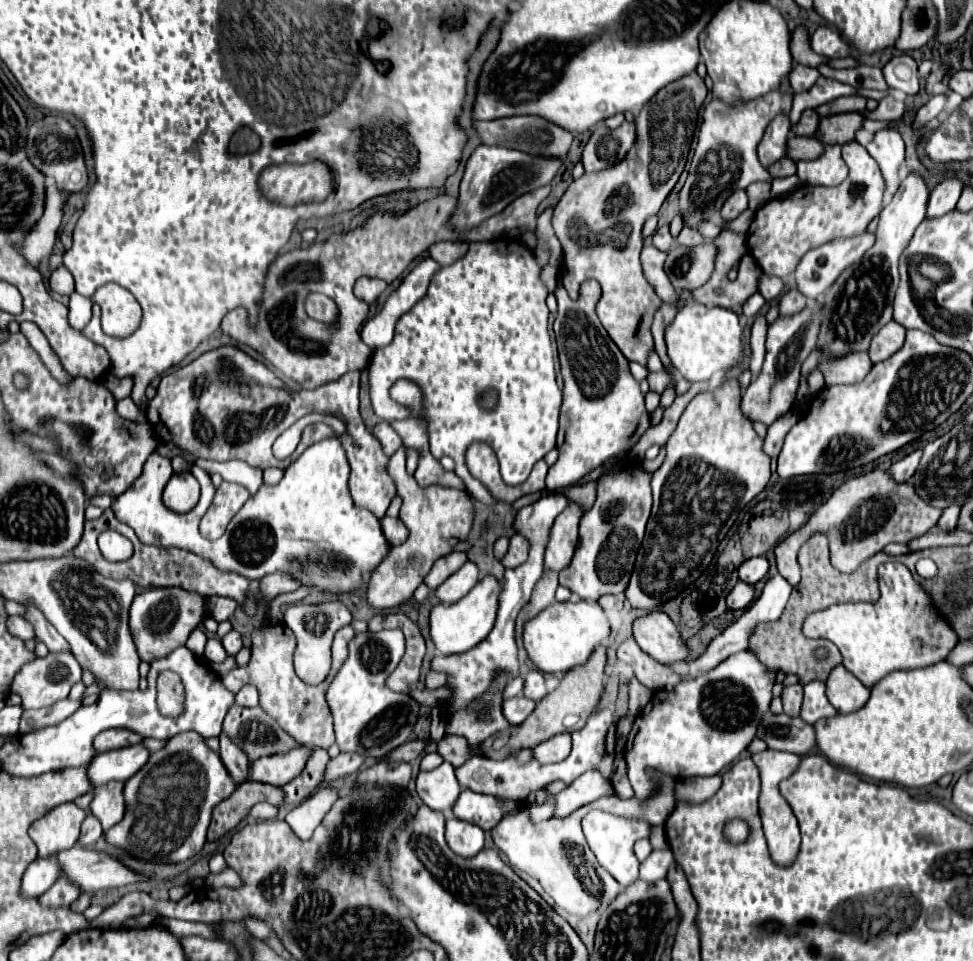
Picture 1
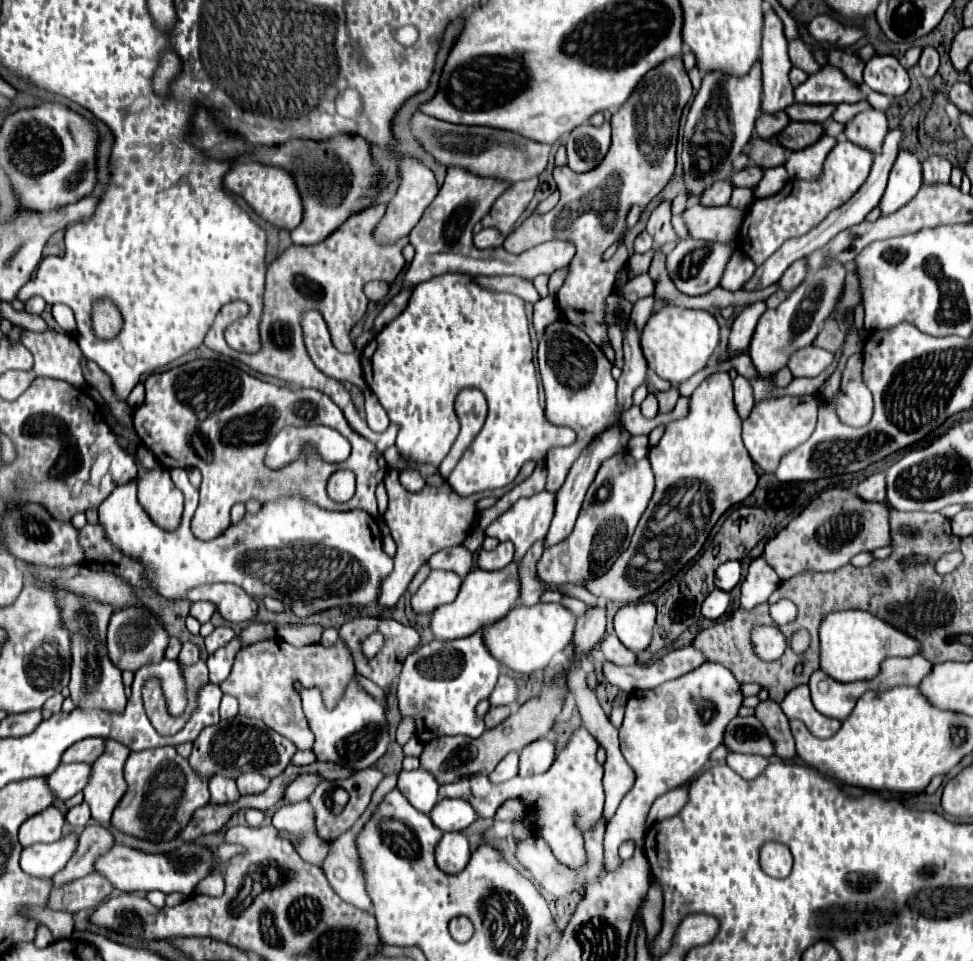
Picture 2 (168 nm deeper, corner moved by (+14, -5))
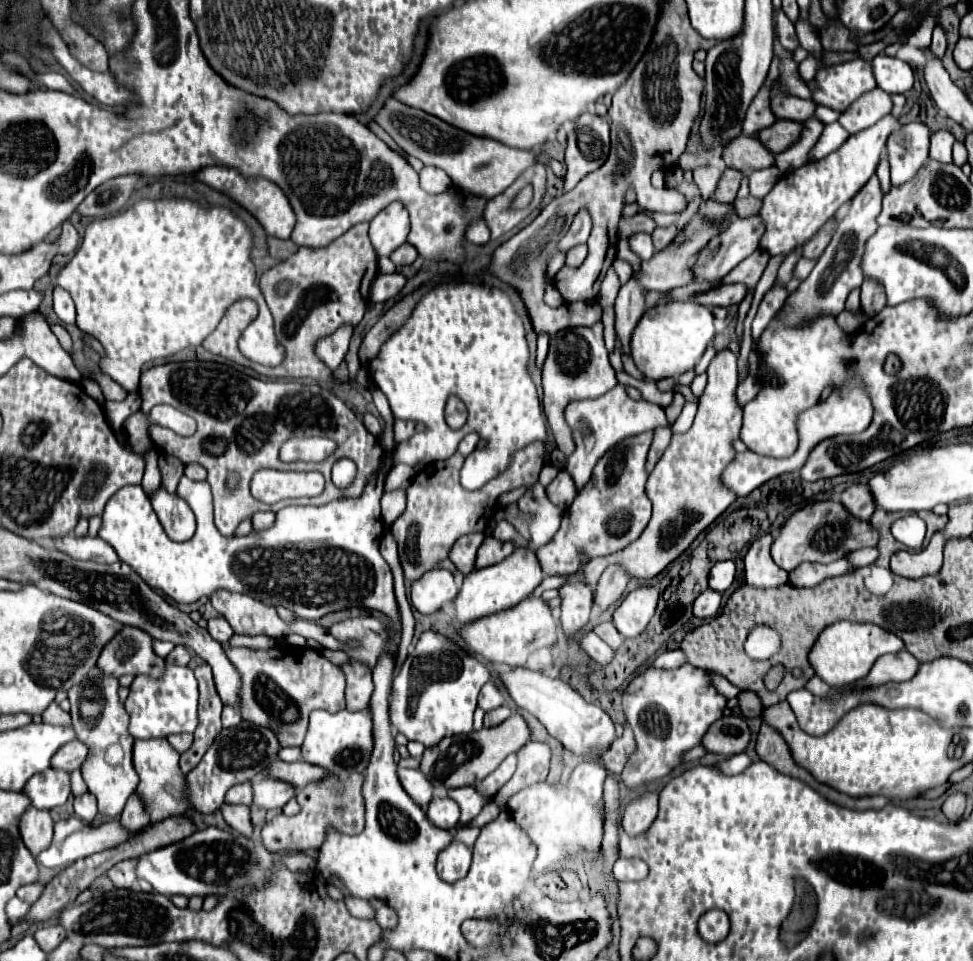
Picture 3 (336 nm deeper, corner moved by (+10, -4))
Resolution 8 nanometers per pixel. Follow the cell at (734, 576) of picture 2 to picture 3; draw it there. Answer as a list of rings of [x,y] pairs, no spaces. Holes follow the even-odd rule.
[[[724,560],[724,562],[716,562],[710,570],[708,576],[708,586],[716,592],[724,592],[730,588],[730,584],[734,582],[736,576],[736,566],[732,560]]]

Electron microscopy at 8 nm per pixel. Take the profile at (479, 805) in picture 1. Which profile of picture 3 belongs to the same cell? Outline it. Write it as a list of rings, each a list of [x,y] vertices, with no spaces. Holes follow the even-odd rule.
[[[434,796],[430,800],[426,816],[430,818],[430,822],[434,822],[434,826],[450,830],[450,828],[454,828],[458,824],[460,808],[458,808],[458,804],[452,798],[438,798],[438,796]]]

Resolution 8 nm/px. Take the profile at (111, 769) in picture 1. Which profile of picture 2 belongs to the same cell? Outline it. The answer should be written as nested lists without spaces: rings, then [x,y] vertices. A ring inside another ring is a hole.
[[[88,763],[60,765],[52,775],[48,775],[48,785],[54,791],[56,799],[66,801],[86,787],[90,779],[90,771],[92,771],[92,765]]]

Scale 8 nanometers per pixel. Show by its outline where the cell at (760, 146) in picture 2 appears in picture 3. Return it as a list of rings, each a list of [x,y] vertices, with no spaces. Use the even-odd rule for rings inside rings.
[[[738,136],[730,140],[722,148],[722,160],[728,168],[740,170],[744,174],[750,174],[754,170],[762,170],[774,164],[774,154],[764,150],[758,138],[754,136]]]

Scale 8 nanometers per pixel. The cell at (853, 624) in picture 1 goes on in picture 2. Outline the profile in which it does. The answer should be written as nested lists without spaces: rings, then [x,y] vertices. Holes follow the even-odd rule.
[[[832,611],[820,623],[820,669],[832,679],[842,683],[870,681],[880,673],[880,665],[884,659],[914,657],[914,655],[920,655],[920,649],[922,647],[918,647],[918,641],[914,637],[904,635],[904,631],[896,631],[896,627],[890,627],[890,623],[866,611]]]

